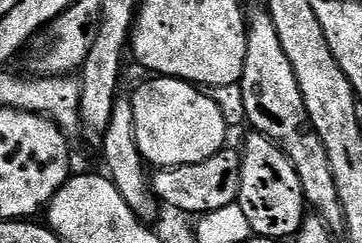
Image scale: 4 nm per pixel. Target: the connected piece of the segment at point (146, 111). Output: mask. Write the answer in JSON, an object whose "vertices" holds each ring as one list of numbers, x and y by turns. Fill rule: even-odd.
{"vertices":[[153,76,150,79,150,82,143,83,131,94,135,112,135,140,139,144,139,152,150,167,168,168,199,164,226,149,225,114,205,95,208,93,204,89,198,88,192,82,184,82,181,78]]}

